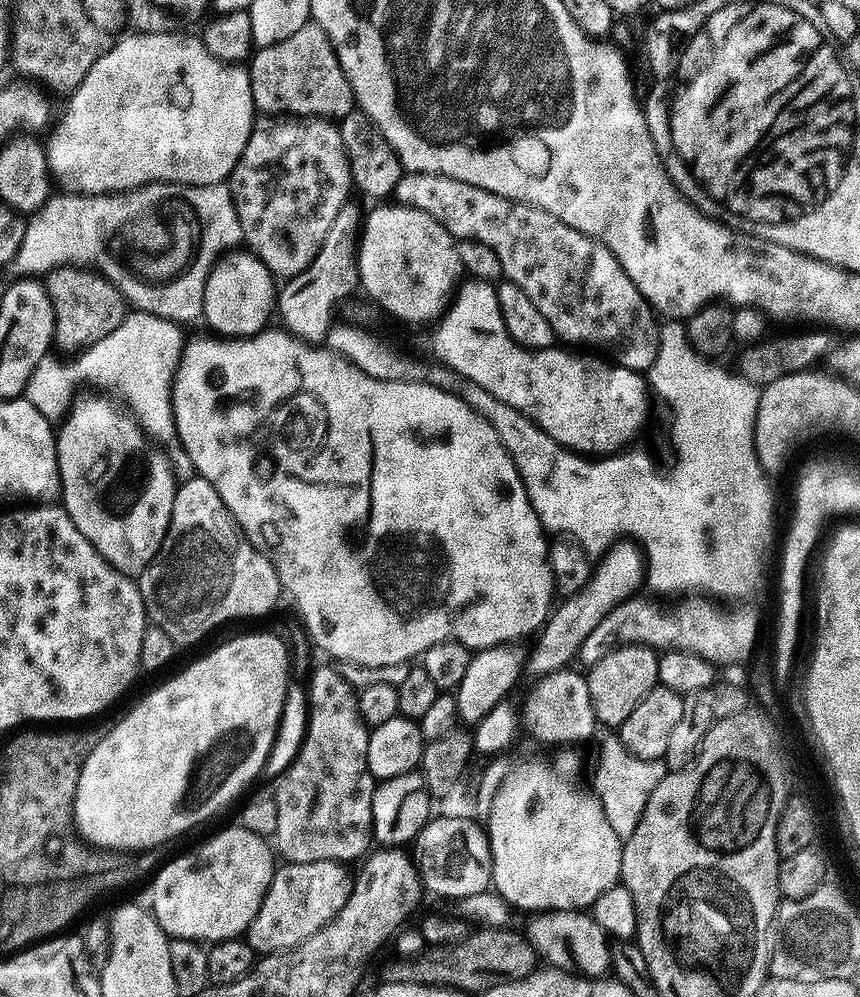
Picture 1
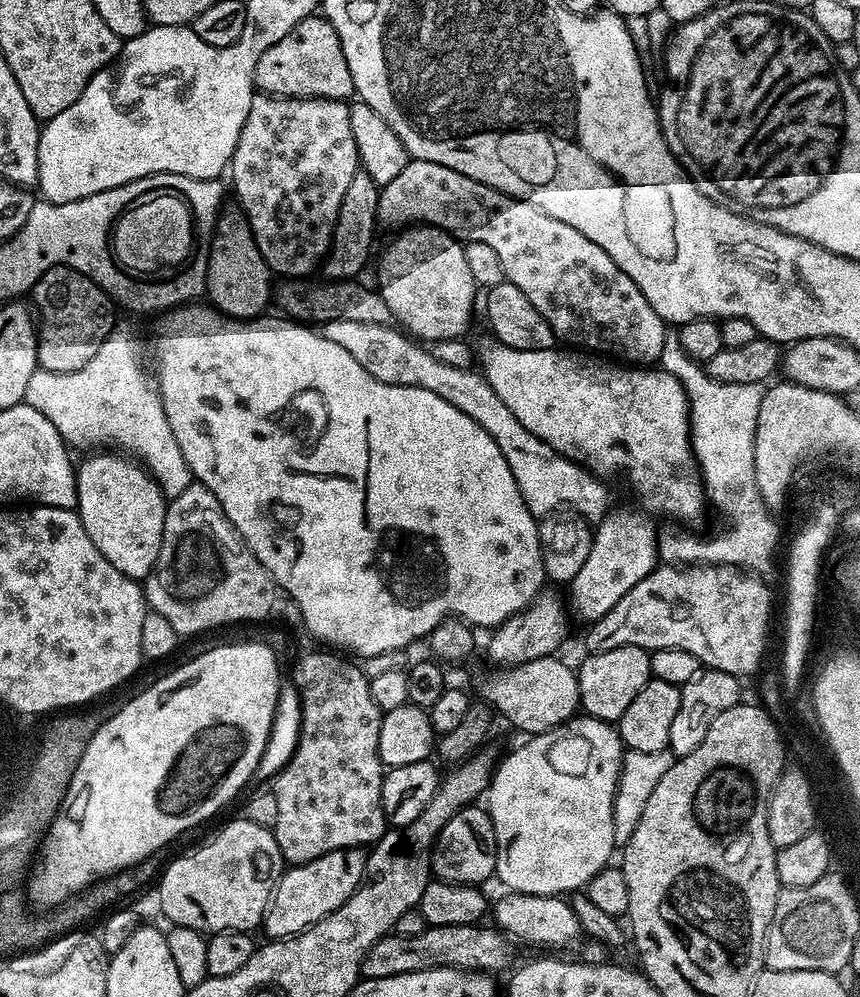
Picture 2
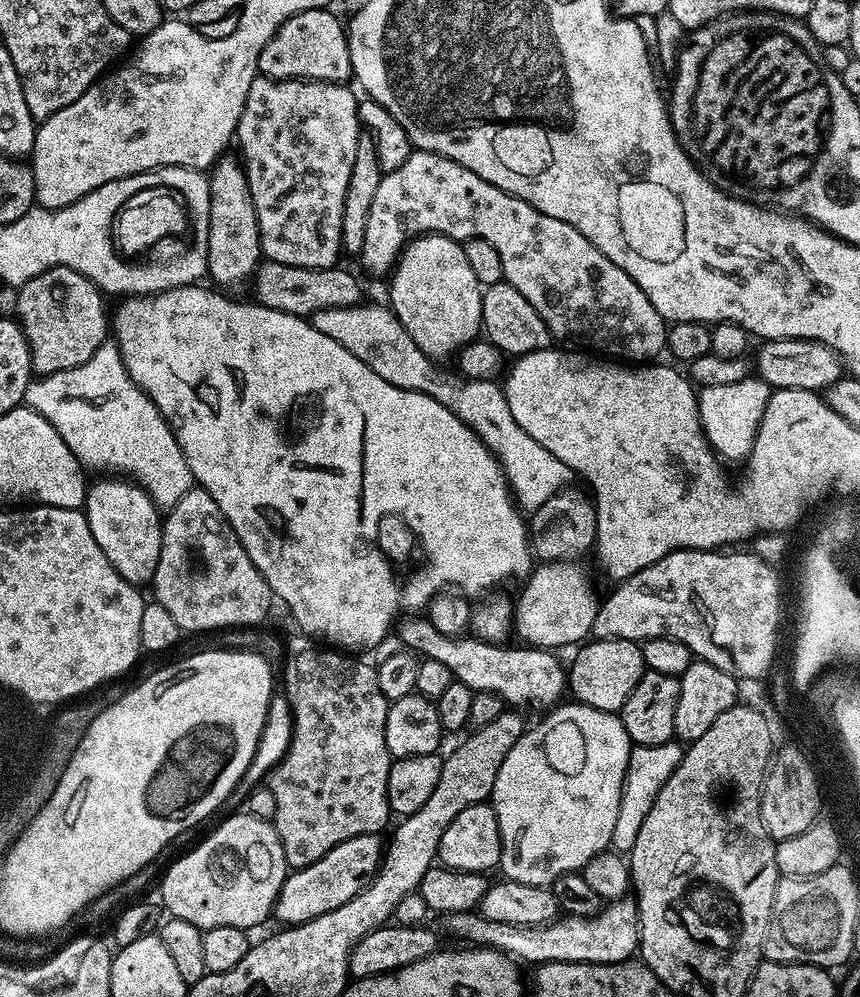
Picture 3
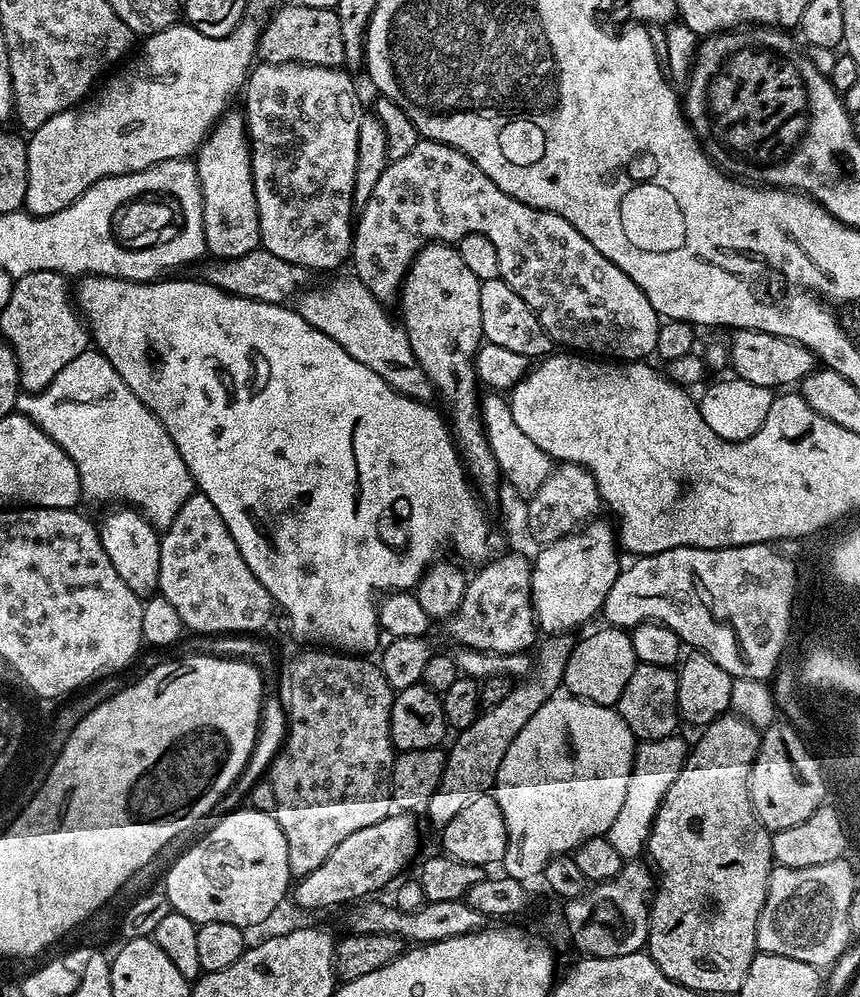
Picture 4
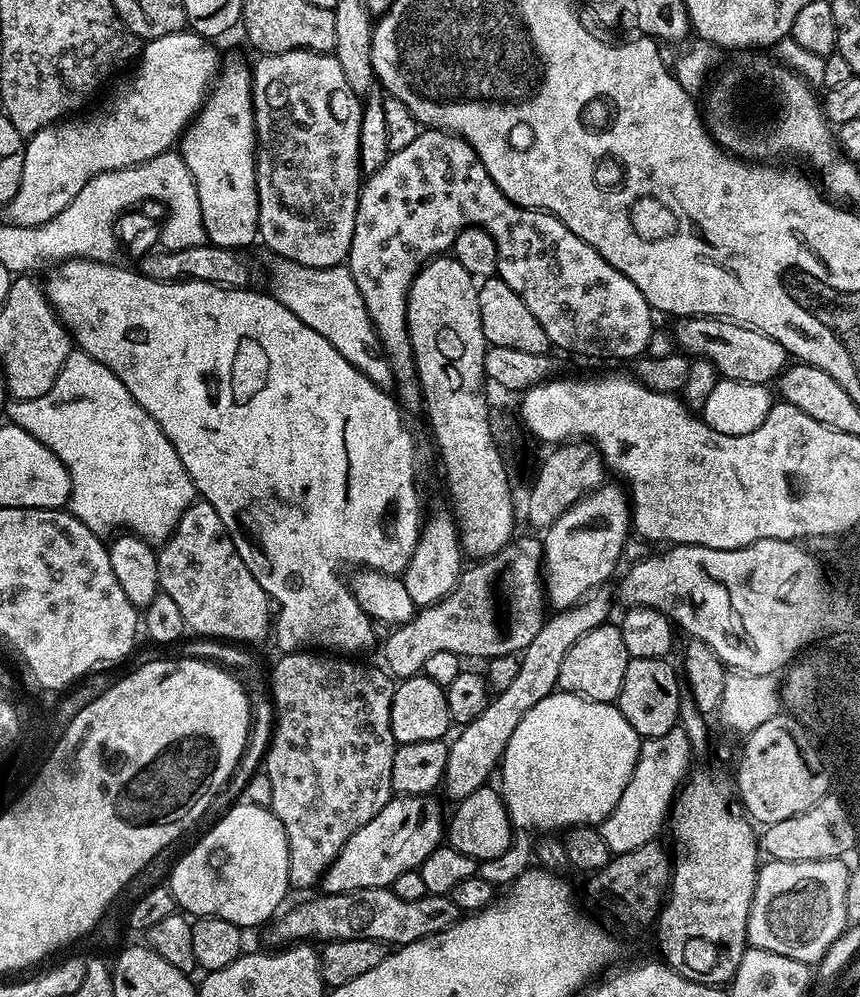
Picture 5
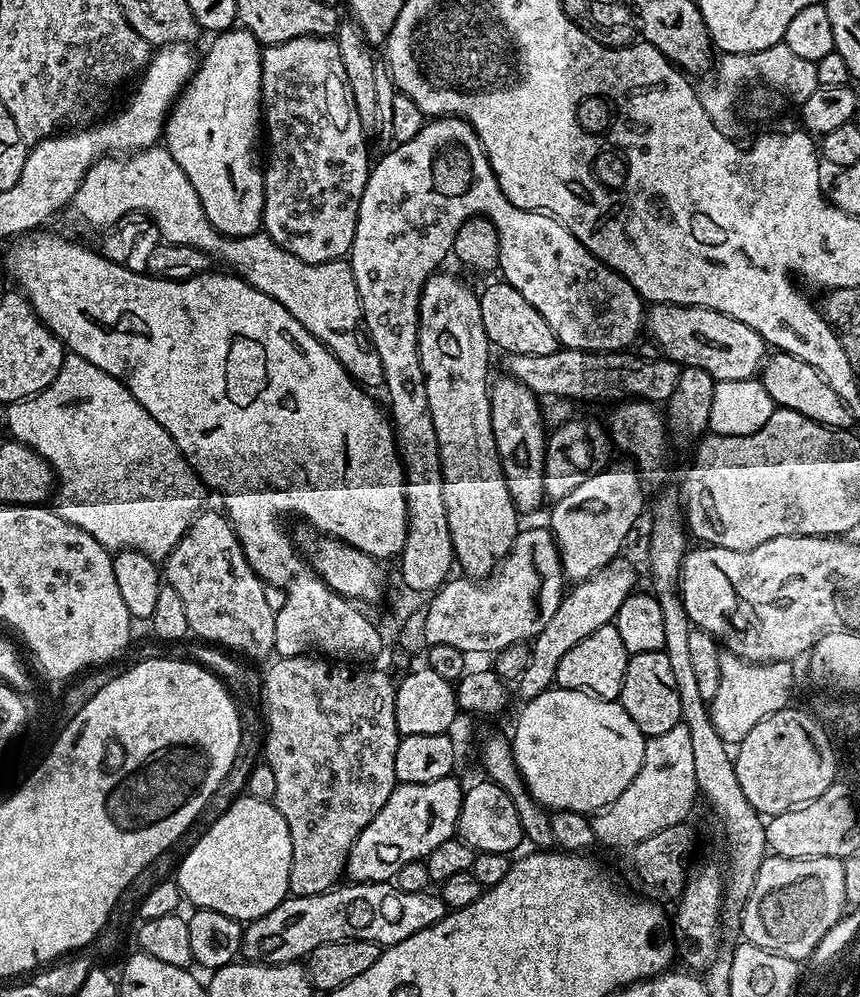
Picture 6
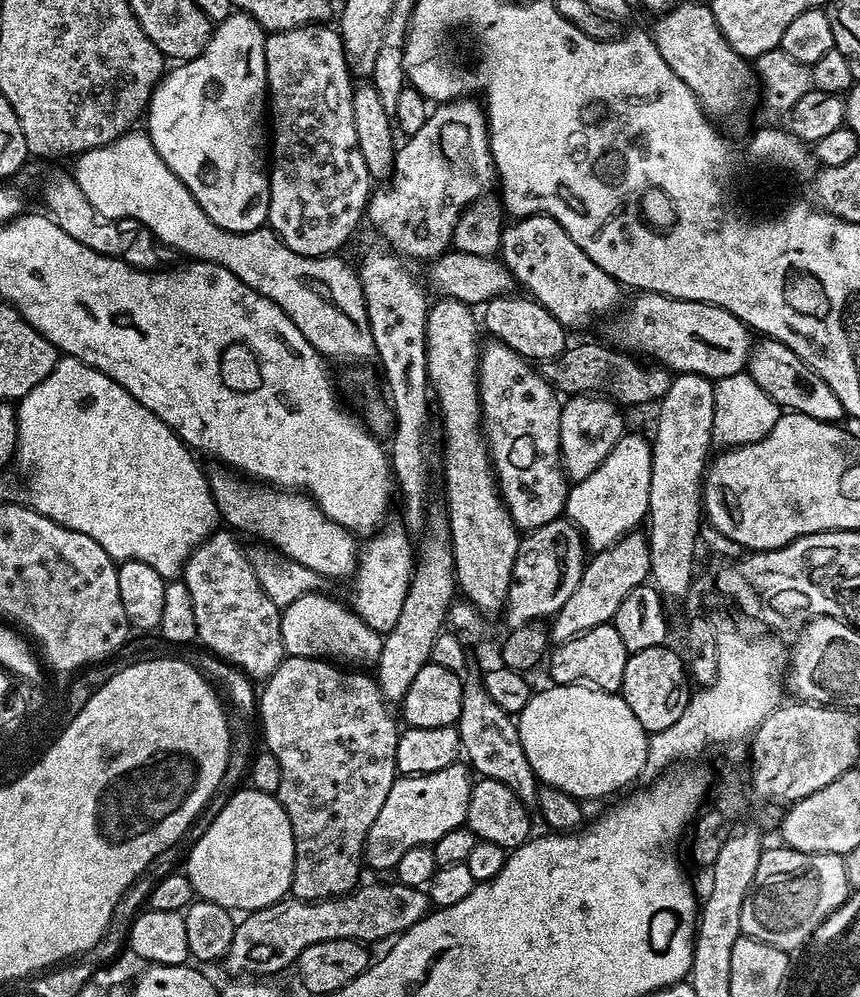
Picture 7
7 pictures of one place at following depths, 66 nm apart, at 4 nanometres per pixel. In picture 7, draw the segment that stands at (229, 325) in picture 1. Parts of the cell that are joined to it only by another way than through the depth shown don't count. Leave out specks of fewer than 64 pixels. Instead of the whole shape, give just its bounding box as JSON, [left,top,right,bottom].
[146,10,270,232]

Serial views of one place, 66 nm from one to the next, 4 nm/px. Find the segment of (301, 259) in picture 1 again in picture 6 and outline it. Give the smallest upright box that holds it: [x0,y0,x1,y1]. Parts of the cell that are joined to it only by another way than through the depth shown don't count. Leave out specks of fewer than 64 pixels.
[260,36,370,264]

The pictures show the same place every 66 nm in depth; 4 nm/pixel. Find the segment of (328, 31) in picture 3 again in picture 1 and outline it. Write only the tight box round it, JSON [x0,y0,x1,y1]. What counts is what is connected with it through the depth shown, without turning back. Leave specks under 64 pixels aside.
[247,22,357,118]

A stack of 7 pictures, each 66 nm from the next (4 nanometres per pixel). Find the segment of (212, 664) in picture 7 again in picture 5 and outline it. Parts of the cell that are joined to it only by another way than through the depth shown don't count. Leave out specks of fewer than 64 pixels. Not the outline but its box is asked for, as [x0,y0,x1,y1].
[182,638,276,818]

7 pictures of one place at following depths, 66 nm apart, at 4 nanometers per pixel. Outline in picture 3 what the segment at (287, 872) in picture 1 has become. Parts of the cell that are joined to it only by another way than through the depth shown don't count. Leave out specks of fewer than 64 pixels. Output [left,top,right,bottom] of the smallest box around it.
[275,836,382,926]

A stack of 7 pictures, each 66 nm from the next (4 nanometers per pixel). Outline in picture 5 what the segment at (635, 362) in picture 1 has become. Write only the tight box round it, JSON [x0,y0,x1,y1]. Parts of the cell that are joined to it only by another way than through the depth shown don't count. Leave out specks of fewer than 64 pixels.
[346,128,654,409]

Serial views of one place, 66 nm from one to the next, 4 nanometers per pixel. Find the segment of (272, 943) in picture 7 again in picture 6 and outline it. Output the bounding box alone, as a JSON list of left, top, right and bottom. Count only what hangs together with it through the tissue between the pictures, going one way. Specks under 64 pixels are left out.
[240,882,446,964]

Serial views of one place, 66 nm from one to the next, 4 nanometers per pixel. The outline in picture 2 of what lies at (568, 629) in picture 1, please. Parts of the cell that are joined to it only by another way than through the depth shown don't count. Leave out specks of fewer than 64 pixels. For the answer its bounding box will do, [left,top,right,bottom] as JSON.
[570,511,658,622]

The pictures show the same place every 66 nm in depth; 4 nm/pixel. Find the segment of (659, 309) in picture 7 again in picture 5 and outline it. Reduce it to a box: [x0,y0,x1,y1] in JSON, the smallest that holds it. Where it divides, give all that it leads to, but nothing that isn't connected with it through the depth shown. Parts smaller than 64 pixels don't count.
[675,316,790,386]

